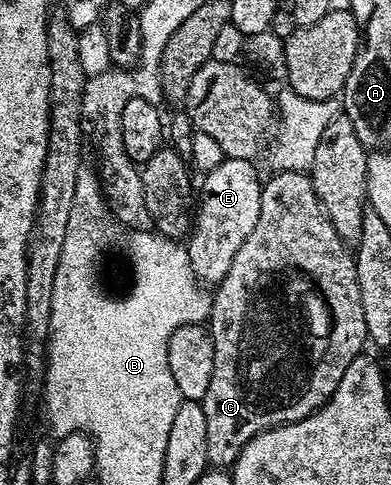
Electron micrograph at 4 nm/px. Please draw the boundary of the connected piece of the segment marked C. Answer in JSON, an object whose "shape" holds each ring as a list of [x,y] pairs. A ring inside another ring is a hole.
{"shape":[[[296,171],[275,172],[271,181],[267,180],[260,195],[260,219],[256,219],[256,231],[244,239],[240,251],[236,251],[236,259],[232,259],[232,267],[228,267],[228,275],[219,281],[213,290],[211,313],[208,320],[210,338],[214,344],[214,366],[212,379],[208,379],[208,391],[201,404],[207,416],[207,459],[214,467],[230,467],[240,455],[240,451],[257,433],[263,429],[273,429],[275,425],[287,425],[293,421],[304,419],[315,413],[336,391],[340,379],[344,379],[344,371],[348,371],[348,363],[363,352],[362,344],[367,344],[366,324],[364,323],[364,307],[360,303],[360,287],[356,279],[356,263],[351,246],[336,235],[336,227],[328,219],[324,207],[314,190],[309,172]]]}

